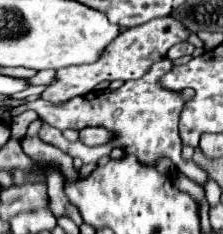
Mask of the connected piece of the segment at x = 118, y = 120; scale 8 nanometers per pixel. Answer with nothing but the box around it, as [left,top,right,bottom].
[17,58,207,186]

